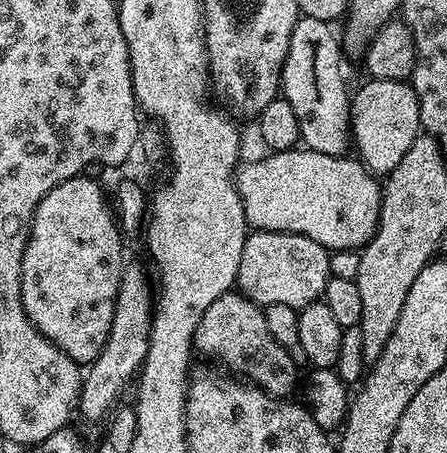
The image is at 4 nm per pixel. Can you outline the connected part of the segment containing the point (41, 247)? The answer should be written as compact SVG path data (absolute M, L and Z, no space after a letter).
M79 176L68 180L64 184L52 188L52 192L48 192L44 196L44 200L40 200L40 204L34 213L34 218L30 221L30 239L26 242L26 247L24 248L22 275L20 276L20 296L22 297L24 312L28 316L28 320L32 320L32 324L49 342L56 344L73 362L79 364L94 362L96 356L100 356L100 352L108 340L108 332L112 328L112 316L116 308L118 289L120 288L120 280L122 279L124 269L124 261L122 262L122 241L124 241L124 235L116 221L115 215L112 213L111 203L109 206L106 203L105 192L92 179L86 177Z

